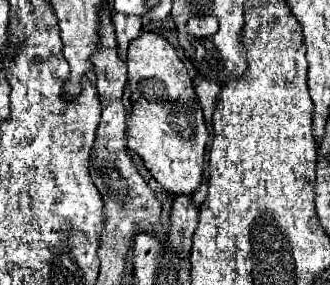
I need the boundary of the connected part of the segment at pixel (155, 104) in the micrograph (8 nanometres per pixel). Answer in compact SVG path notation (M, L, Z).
M143 32L129 44L127 76L133 104L127 122L127 146L143 158L147 170L165 192L193 196L203 182L209 130L187 66L163 36Z

